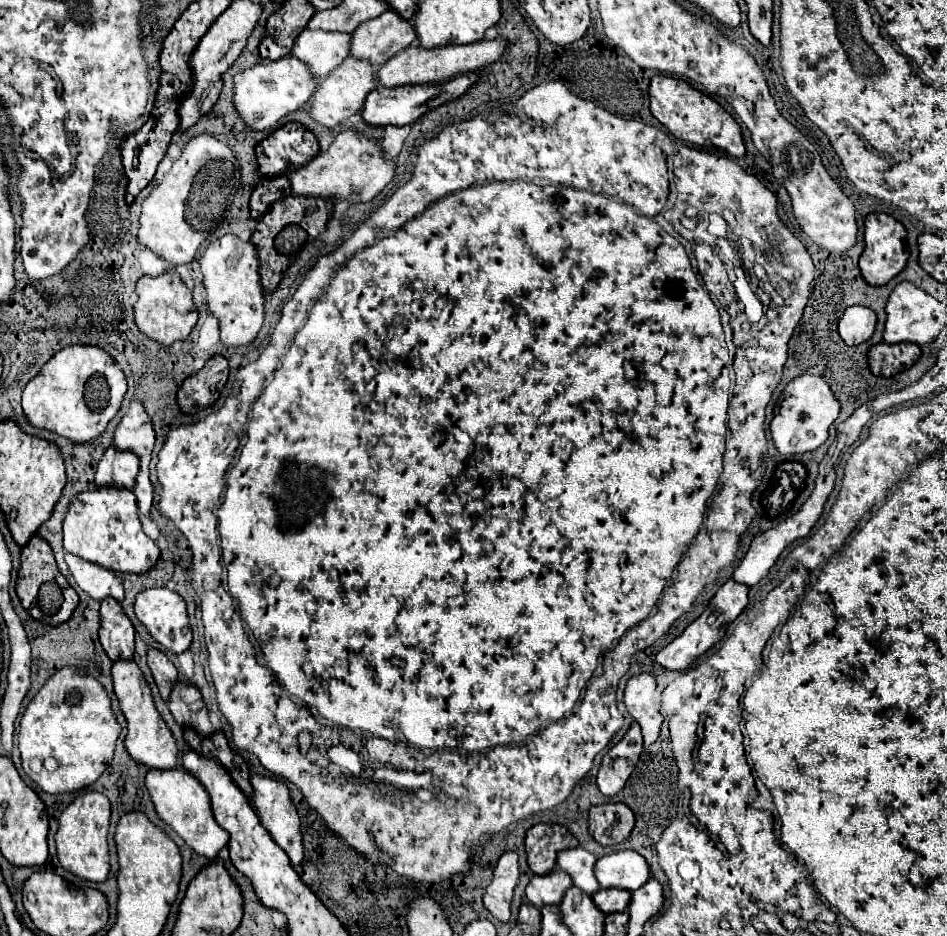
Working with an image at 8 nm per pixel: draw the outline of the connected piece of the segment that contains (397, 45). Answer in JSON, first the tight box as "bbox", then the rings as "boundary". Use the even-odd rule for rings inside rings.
{"bbox":[352,10,416,66],"boundary":[[[388,10],[378,18],[362,22],[352,34],[352,56],[370,60],[374,66],[382,66],[396,52],[408,48],[416,40],[414,24]]]}

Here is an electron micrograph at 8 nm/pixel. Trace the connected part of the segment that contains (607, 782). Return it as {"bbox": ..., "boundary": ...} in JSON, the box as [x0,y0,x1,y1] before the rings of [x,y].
{"bbox":[596,722,642,796],"boundary":[[[632,722],[626,736],[602,758],[602,766],[596,774],[596,784],[604,796],[616,796],[624,788],[626,780],[630,778],[640,758],[640,752],[642,752],[640,726],[638,722]]]}

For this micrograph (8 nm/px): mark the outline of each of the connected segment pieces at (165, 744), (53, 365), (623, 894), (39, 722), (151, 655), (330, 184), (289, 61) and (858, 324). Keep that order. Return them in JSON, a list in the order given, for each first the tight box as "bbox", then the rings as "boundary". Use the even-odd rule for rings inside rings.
[{"bbox":[112,660,180,768],"boundary":[[[132,660],[114,662],[112,664],[112,684],[114,684],[114,694],[118,698],[120,710],[126,718],[126,726],[128,726],[128,734],[126,734],[126,740],[124,740],[128,754],[136,762],[146,764],[150,768],[176,768],[176,764],[180,762],[180,754],[176,750],[172,732],[168,730],[166,722],[158,714],[158,710],[152,702],[150,686],[144,680],[136,662],[132,662]]]},{"bbox":[22,344,126,442],"boundary":[[[72,344],[58,350],[26,384],[22,408],[32,426],[52,430],[74,442],[86,442],[106,430],[106,424],[120,410],[124,394],[126,376],[106,350],[100,346]]]},{"bbox":[592,888,630,914],"boundary":[[[600,888],[594,896],[592,896],[594,904],[604,912],[604,914],[612,914],[612,912],[622,912],[626,910],[626,904],[630,902],[630,892],[620,890],[620,888]]]},{"bbox":[18,668,120,794],"boundary":[[[76,668],[58,670],[30,700],[18,734],[26,776],[48,794],[82,790],[98,780],[114,756],[120,726],[112,714],[108,692]]]},{"bbox":[148,648,178,700],"boundary":[[[148,648],[148,668],[154,676],[154,682],[160,690],[162,700],[168,700],[168,696],[170,696],[176,680],[178,680],[176,666],[158,648]]]},{"bbox":[288,130,396,202],"boundary":[[[356,130],[340,132],[326,152],[306,162],[302,168],[288,174],[292,182],[292,194],[296,196],[322,196],[332,200],[368,202],[372,200],[396,174],[396,162],[384,158],[378,140],[366,138]]]},{"bbox":[234,56,318,130],"boundary":[[[284,56],[280,60],[262,60],[254,68],[248,68],[234,76],[234,104],[240,118],[254,130],[266,130],[274,126],[286,114],[306,104],[318,88],[316,78],[308,66],[296,56]]]},{"bbox":[838,306,876,344],"boundary":[[[850,306],[840,318],[838,332],[846,344],[862,344],[872,338],[876,328],[876,314],[866,306]]]}]

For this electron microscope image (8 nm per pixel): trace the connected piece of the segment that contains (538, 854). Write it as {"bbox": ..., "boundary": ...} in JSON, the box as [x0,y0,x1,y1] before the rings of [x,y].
{"bbox":[526,824,578,874],"boundary":[[[536,824],[526,832],[528,866],[534,874],[548,874],[556,866],[560,850],[578,846],[578,840],[560,824]]]}

